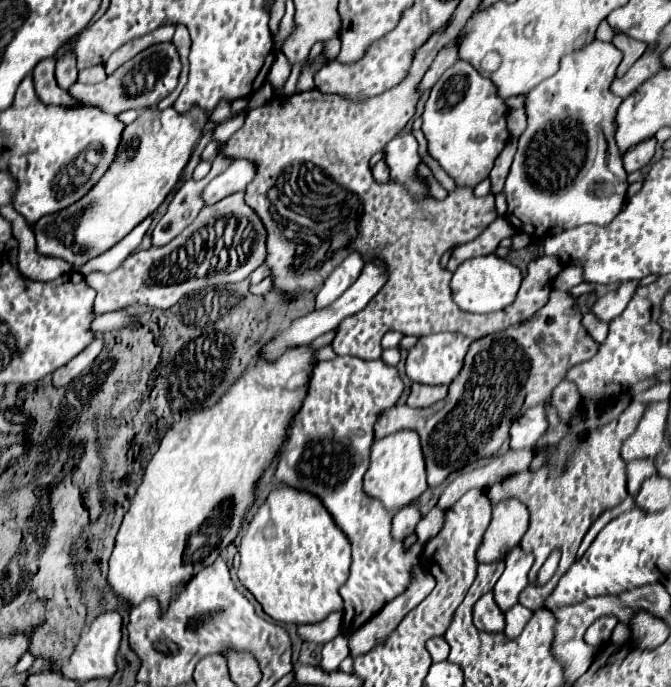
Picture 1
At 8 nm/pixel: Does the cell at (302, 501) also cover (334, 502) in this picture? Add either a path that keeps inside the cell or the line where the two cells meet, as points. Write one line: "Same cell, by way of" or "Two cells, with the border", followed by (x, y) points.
Two cells, with the border (291, 486), (293, 488), (305, 489), (310, 493), (315, 493), (324, 502), (324, 507), (328, 509), (330, 515), (332, 515), (334, 521), (336, 522)

